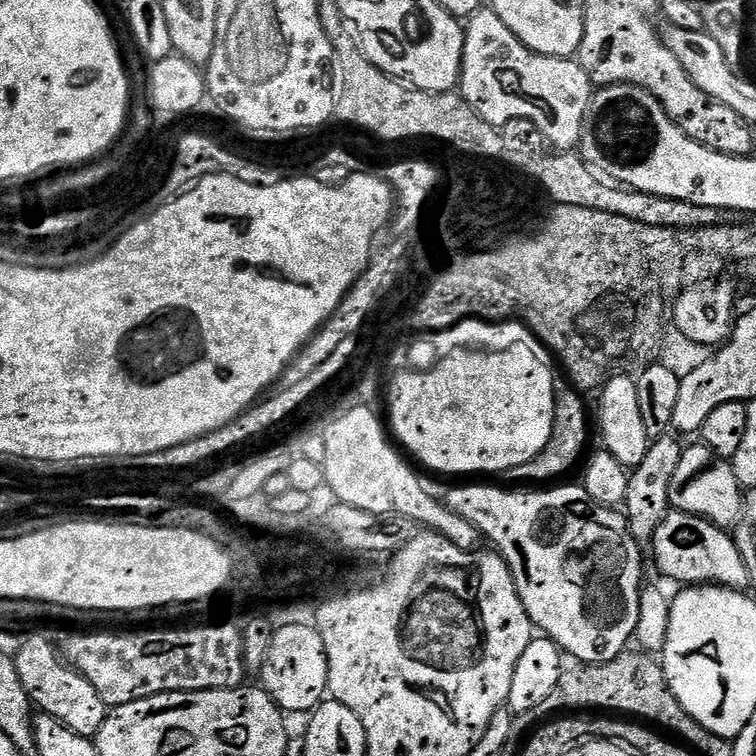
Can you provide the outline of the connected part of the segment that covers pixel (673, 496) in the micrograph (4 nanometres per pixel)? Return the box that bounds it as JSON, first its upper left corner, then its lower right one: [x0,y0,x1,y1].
[668,442,742,530]

